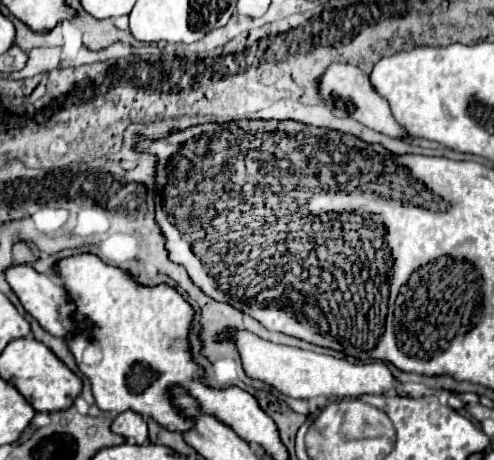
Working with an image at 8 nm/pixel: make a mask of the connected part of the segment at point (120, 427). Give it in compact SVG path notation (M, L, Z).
M133 410L121 412L113 420L111 430L115 434L121 434L125 440L129 440L133 444L143 444L147 440L147 424L145 424L143 416L137 414L137 412L133 412Z

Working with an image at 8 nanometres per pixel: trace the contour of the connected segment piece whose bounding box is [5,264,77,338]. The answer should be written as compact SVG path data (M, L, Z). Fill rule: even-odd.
M13 264L13 266L5 268L5 278L7 278L11 290L15 292L15 296L21 300L25 312L29 312L43 326L43 330L47 330L49 334L61 336L61 338L65 338L77 330L77 326L71 318L71 314L75 312L75 306L67 298L67 292L63 290L63 286L57 280L33 270L27 264Z

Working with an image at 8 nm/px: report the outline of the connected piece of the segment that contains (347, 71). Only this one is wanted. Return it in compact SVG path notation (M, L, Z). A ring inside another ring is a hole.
M335 64L327 68L327 74L323 74L321 78L321 96L323 100L333 108L333 112L337 116L349 116L361 124L365 124L371 130L377 130L385 136L397 138L397 140L405 140L407 142L407 130L405 126L401 126L393 116L391 116L391 108L389 102L377 94L369 82L369 76L363 74L363 70L359 70L357 66L347 66L347 64Z

